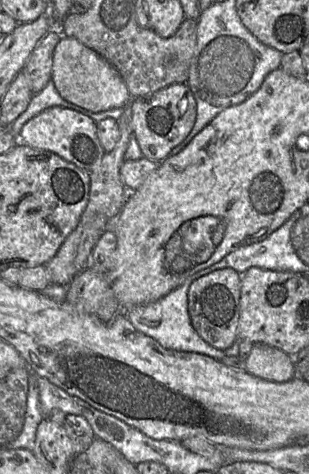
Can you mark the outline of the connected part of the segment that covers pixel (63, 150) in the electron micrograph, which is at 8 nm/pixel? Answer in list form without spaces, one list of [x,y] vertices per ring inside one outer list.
[[[50,107],[23,126],[19,140],[32,148],[52,152],[90,174],[99,166],[104,149],[97,136],[97,124],[88,116],[63,107]]]

